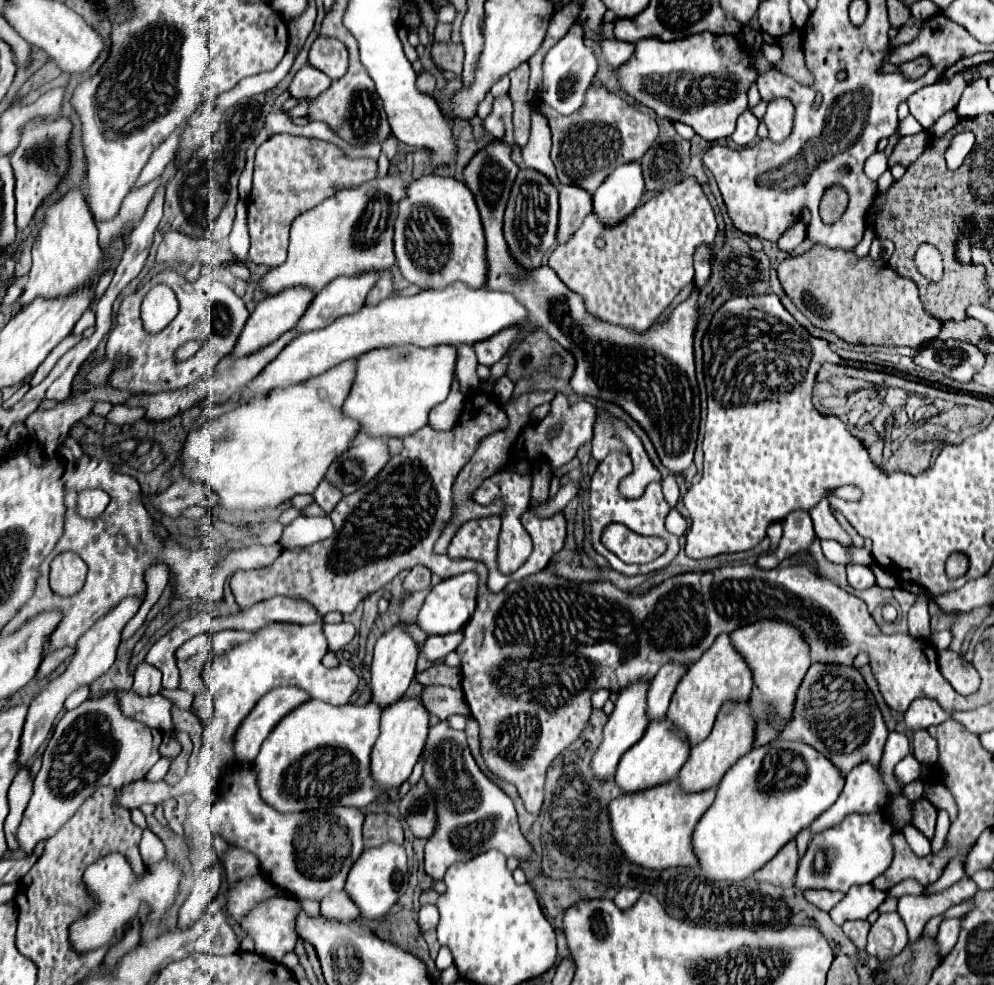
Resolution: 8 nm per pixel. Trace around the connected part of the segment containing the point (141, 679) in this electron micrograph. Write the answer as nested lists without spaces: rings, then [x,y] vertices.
[[[138,662],[136,672],[134,672],[134,690],[140,694],[158,694],[160,692],[160,680],[162,674],[156,670],[156,666],[148,666],[148,662]]]

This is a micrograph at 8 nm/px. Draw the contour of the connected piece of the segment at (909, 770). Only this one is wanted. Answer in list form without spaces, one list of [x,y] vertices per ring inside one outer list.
[[[906,756],[896,764],[896,776],[902,784],[908,784],[920,776],[920,762],[912,756]]]

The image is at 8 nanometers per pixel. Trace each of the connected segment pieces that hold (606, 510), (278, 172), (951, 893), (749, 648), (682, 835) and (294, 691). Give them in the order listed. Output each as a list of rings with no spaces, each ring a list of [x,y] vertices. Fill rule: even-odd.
[[[610,452],[610,454],[598,464],[596,472],[592,474],[589,487],[590,536],[594,550],[596,550],[598,554],[602,554],[602,556],[610,562],[610,566],[612,566],[614,570],[618,570],[618,572],[624,574],[624,576],[638,576],[638,574],[648,574],[648,572],[652,572],[652,570],[658,570],[658,568],[668,566],[670,560],[678,554],[678,538],[672,536],[672,534],[664,528],[664,518],[666,518],[670,506],[668,506],[668,502],[664,500],[662,488],[660,488],[658,482],[650,482],[650,484],[646,486],[646,492],[644,492],[638,500],[626,500],[626,498],[620,496],[620,492],[618,492],[618,482],[620,482],[624,476],[628,476],[630,472],[632,472],[632,460],[630,460],[630,456],[624,454],[624,452]],[[610,522],[622,522],[622,524],[628,526],[630,530],[636,530],[638,534],[644,534],[644,536],[660,536],[660,538],[666,540],[668,548],[666,548],[666,552],[664,552],[660,558],[656,558],[656,560],[652,560],[652,562],[644,564],[644,566],[626,564],[626,562],[622,562],[620,558],[616,558],[610,550],[606,550],[606,548],[602,546],[602,542],[600,542],[600,534],[602,534],[602,530],[604,530],[604,526],[608,526]]]
[[[276,134],[268,138],[256,152],[254,186],[248,200],[248,260],[270,268],[280,266],[286,260],[288,230],[296,216],[312,210],[332,194],[360,186],[372,178],[376,178],[374,160],[352,160],[330,142],[288,134]]]
[[[962,878],[954,886],[950,886],[944,892],[930,894],[930,896],[902,896],[898,900],[898,914],[904,920],[908,928],[908,942],[916,942],[926,926],[926,922],[942,912],[946,912],[950,906],[960,904],[962,900],[974,896],[978,886],[970,878]]]
[[[756,622],[752,626],[744,626],[730,634],[732,646],[744,656],[750,672],[752,672],[752,692],[748,698],[748,706],[754,718],[754,748],[766,746],[766,742],[774,742],[780,738],[780,730],[792,720],[796,690],[804,680],[804,674],[810,666],[808,644],[802,640],[800,632],[786,622]]]
[[[676,780],[666,782],[662,786],[636,792],[636,794],[622,794],[608,804],[608,816],[612,826],[612,836],[624,856],[642,868],[664,870],[674,866],[696,866],[698,860],[692,854],[692,830],[700,816],[708,810],[714,802],[716,786],[698,794],[684,792]]]
[[[276,688],[264,694],[264,698],[256,702],[252,714],[248,714],[248,718],[244,718],[244,722],[236,730],[234,738],[236,758],[252,762],[260,752],[264,738],[270,734],[276,722],[290,710],[306,702],[308,698],[310,694],[298,688]]]

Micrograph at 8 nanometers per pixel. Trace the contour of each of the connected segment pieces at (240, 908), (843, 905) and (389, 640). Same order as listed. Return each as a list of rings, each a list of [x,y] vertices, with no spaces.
[[[254,874],[252,878],[246,878],[244,882],[232,886],[232,890],[228,890],[228,914],[240,922],[240,918],[260,900],[266,900],[270,896],[276,894],[284,894],[280,892],[280,888],[272,886],[270,880],[266,880],[262,874]]]
[[[872,884],[852,886],[848,894],[830,910],[830,916],[838,924],[844,924],[846,920],[856,920],[856,918],[868,918],[868,914],[874,912],[884,902],[884,898],[886,894],[876,890]]]
[[[394,626],[392,630],[384,632],[374,648],[374,660],[370,666],[370,702],[378,704],[382,710],[394,702],[398,702],[404,692],[408,690],[412,678],[414,678],[414,670],[416,670],[416,642],[410,638],[410,634],[406,630],[402,630],[400,626]]]

